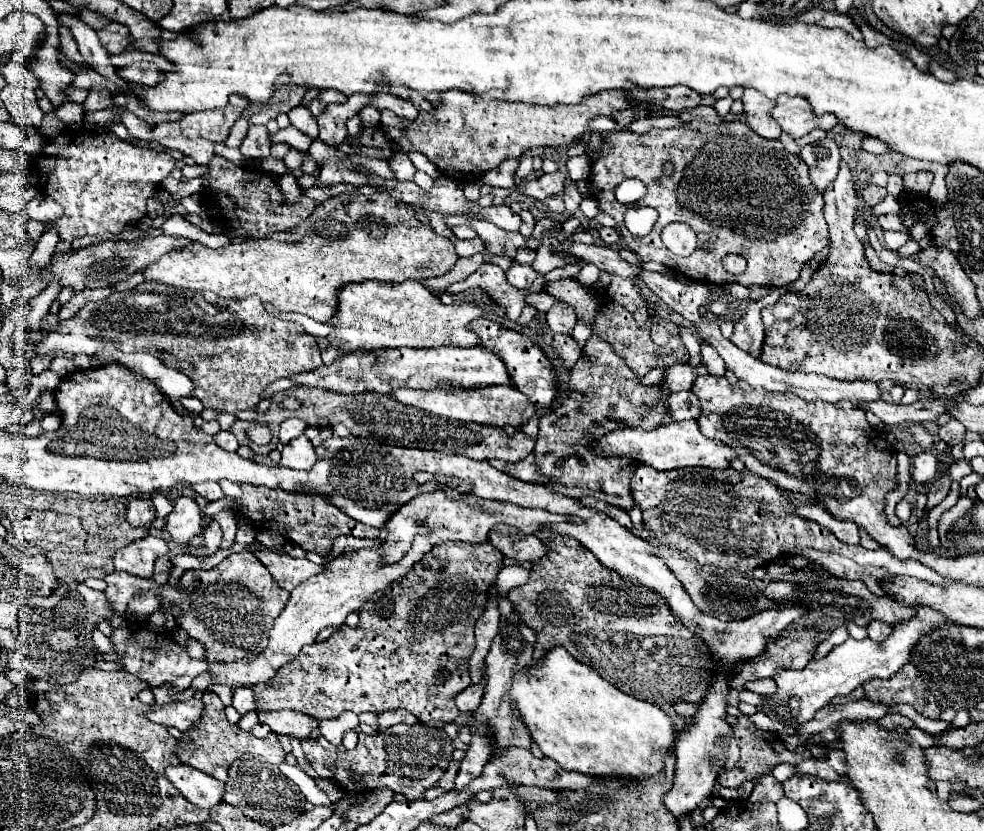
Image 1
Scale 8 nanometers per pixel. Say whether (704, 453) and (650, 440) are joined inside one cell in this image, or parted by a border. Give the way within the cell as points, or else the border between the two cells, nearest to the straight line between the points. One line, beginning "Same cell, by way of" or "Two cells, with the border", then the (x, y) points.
Same cell, by way of (677, 444)

